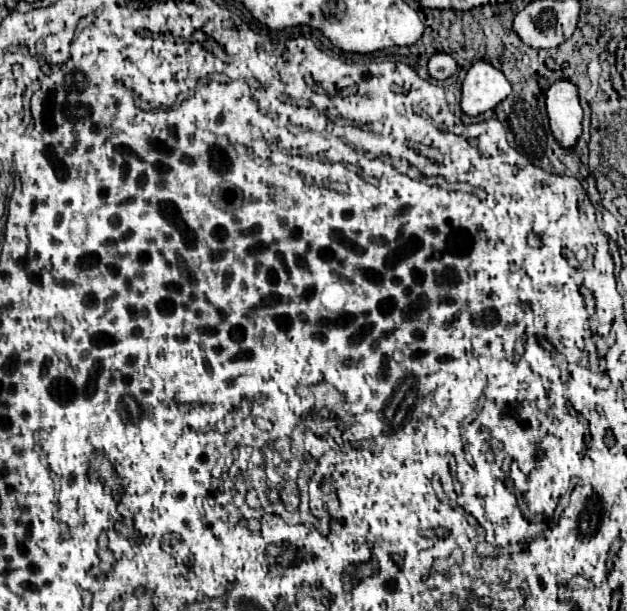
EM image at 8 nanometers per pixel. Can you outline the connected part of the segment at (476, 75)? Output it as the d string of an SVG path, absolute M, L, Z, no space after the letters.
M476 61L462 81L462 111L466 115L480 115L494 109L510 95L512 87L504 73L488 61Z

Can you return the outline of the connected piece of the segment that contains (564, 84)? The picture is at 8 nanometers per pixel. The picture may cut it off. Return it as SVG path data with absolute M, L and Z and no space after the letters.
M568 79L556 81L548 89L548 117L554 137L562 147L572 147L582 133L582 107L578 89Z

